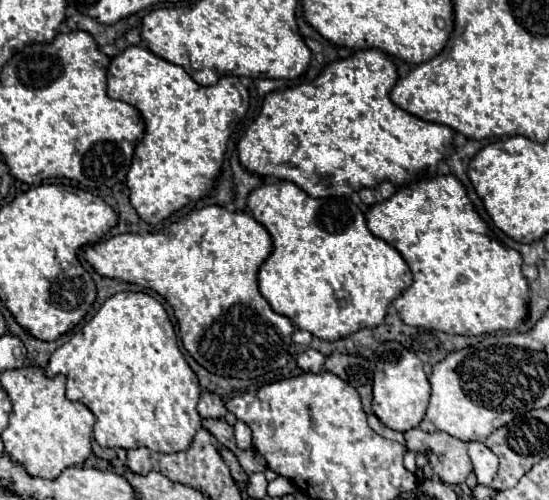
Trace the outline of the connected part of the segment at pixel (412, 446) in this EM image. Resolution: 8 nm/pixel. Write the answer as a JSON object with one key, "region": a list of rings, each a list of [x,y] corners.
{"region":[[[412,428],[404,434],[406,448],[416,454],[424,454],[432,470],[446,484],[462,484],[472,472],[472,462],[466,454],[466,442],[452,438],[446,432],[422,432]]]}

